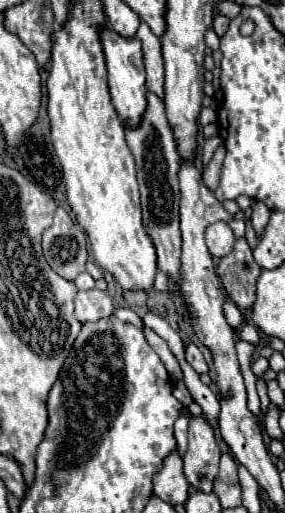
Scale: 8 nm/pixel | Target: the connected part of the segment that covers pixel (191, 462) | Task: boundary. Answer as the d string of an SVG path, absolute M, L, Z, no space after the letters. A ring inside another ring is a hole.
M191 417L189 447L183 459L185 479L195 491L213 491L213 481L219 471L221 451L205 417Z

